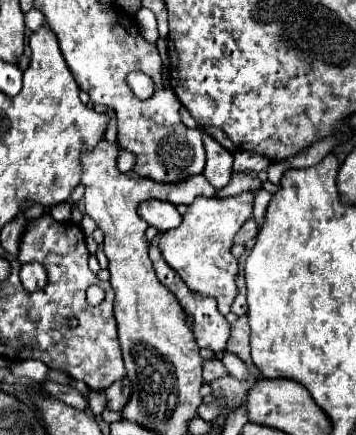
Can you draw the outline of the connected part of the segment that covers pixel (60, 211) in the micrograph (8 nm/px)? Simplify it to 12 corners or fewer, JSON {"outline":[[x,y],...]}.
{"outline":[[69,202],[55,204],[51,216],[67,222],[73,216]]}

